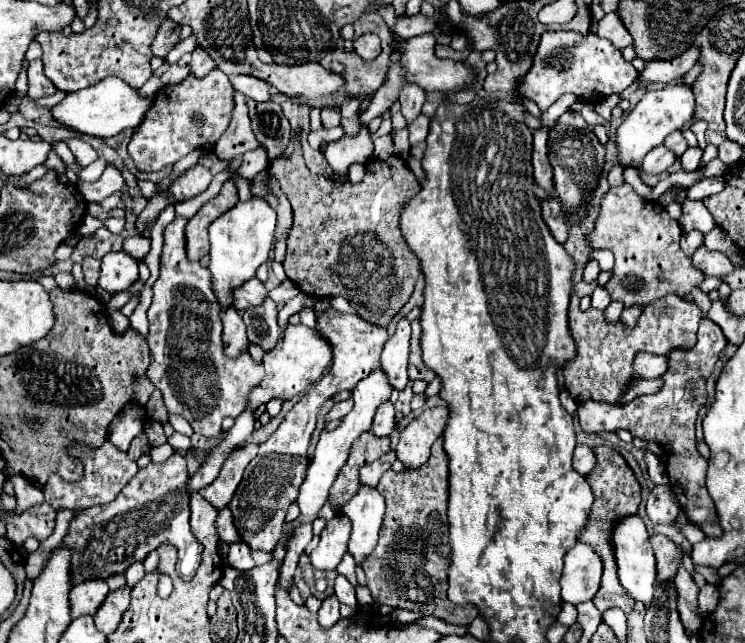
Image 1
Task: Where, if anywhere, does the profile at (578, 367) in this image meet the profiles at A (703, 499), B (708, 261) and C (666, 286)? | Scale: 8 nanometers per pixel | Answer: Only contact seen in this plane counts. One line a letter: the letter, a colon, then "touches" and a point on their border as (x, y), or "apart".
A: touches (696, 340)
B: apart
C: touches (664, 296)

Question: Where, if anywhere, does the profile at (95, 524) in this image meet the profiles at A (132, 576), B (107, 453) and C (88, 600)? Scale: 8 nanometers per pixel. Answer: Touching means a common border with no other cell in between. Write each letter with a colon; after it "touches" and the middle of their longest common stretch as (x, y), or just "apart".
A: touches (131, 564)
B: touches (116, 495)
C: touches (88, 581)

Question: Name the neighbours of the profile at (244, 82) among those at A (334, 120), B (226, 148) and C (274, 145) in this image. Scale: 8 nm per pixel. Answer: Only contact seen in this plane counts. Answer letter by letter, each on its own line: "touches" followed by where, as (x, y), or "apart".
A: apart
B: touches (242, 94)
C: touches (259, 101)

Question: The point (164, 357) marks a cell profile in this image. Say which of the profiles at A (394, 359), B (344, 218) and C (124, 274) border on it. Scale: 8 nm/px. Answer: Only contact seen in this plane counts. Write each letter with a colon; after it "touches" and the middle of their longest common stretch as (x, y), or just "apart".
A: apart
B: apart
C: apart

